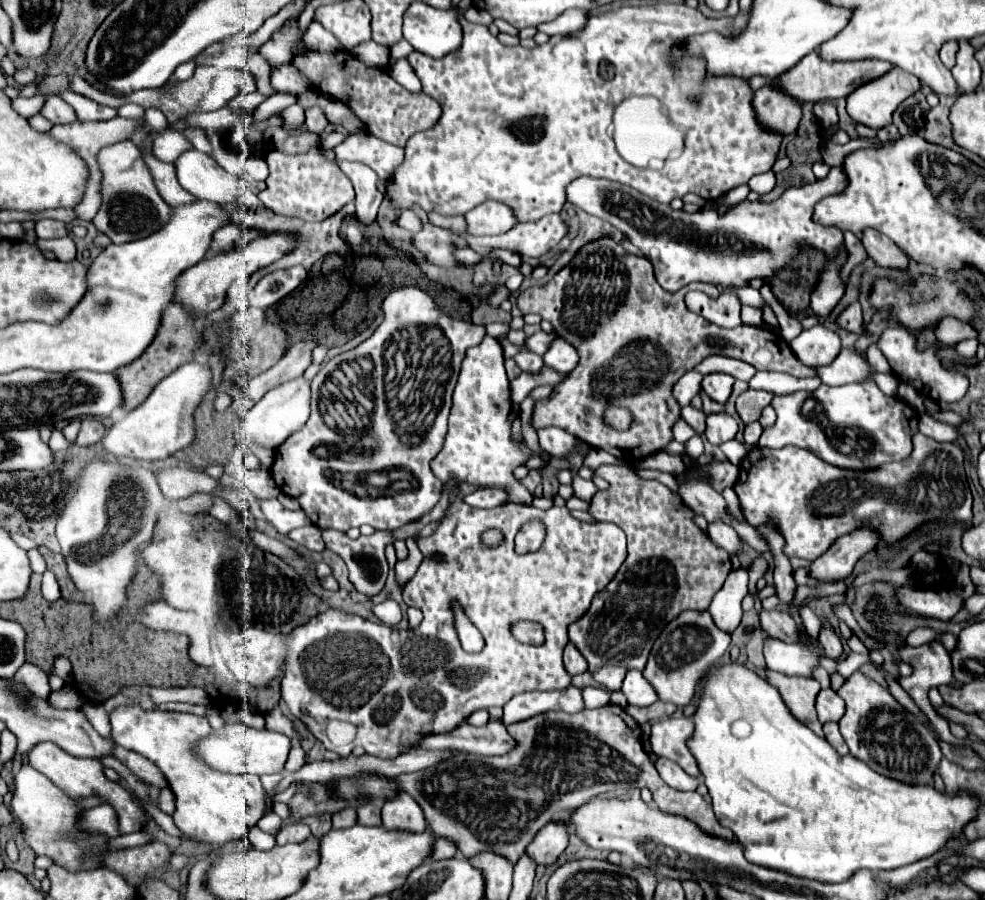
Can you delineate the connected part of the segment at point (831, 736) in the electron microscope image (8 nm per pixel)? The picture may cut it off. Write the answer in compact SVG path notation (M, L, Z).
M825 722L825 724L823 724L823 732L825 732L827 742L839 752L839 756L849 754L849 748L847 748L841 732L839 732L839 724L837 724L837 722Z

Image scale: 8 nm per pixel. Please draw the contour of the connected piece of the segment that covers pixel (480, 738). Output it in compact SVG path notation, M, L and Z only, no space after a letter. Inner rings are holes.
M489 720L481 728L475 728L471 724L461 724L447 734L429 734L419 744L419 748L423 750L455 748L461 752L475 752L481 756L505 756L515 746L517 740L507 732L505 724L495 720Z

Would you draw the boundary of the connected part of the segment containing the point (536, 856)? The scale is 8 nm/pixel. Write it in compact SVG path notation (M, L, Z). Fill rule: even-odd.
M549 822L537 832L533 842L527 846L527 854L537 864L555 864L561 852L567 848L567 838L569 836L565 826L555 826L555 822Z

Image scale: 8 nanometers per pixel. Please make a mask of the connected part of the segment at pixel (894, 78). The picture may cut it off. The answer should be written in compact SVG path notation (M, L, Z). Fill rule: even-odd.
M891 68L887 74L859 86L859 90L853 90L847 96L847 112L855 122L871 126L871 128L877 130L877 128L883 128L883 126L892 123L893 112L897 110L897 106L905 98L913 96L917 90L921 90L921 82L919 82L917 76L913 76L909 72L903 72L899 68Z

